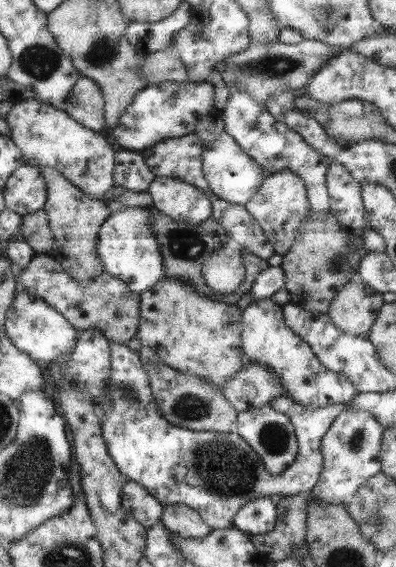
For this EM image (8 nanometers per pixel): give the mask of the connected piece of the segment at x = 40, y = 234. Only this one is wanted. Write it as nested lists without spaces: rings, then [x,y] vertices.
[[[43,209],[23,215],[21,233],[36,254],[49,255],[55,246],[54,237],[49,227],[49,219]]]

